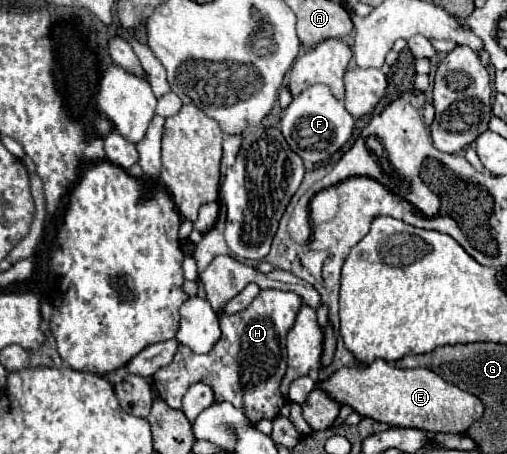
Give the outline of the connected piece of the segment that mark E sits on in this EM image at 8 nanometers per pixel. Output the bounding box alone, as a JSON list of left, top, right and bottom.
[320,359,484,433]

